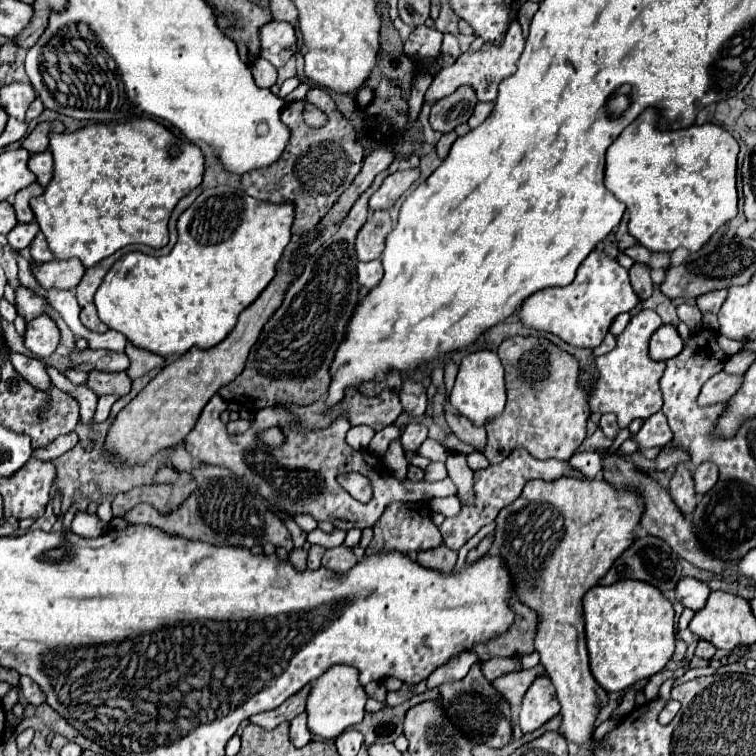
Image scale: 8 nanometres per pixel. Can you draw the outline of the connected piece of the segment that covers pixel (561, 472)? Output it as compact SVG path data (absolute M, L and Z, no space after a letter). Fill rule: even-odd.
M515 449L505 461L475 471L475 503L473 505L463 505L463 509L461 509L461 513L457 517L451 517L451 519L443 521L443 525L439 527L439 531L443 535L443 543L449 549L459 551L483 525L489 525L491 521L495 521L497 513L503 507L507 507L509 503L513 503L521 495L521 489L525 487L527 481L531 481L531 479L555 481L555 479L561 479L561 477L587 479L581 471L573 469L569 465L569 461L557 461L557 459L539 461L539 459L531 457L525 449Z

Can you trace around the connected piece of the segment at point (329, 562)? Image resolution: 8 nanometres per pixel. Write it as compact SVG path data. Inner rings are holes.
M345 545L327 549L327 553L323 557L323 567L333 571L333 573L347 573L355 563L357 563L357 557Z

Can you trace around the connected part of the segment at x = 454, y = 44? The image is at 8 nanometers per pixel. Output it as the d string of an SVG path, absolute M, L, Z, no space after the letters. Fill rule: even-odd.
M445 33L441 46L442 55L450 55L457 59L461 55L461 47L459 47L459 41L455 35L451 33Z

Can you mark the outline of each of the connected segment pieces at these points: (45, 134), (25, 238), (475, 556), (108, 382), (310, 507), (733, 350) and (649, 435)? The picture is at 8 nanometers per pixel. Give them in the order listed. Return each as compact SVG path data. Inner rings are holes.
M39 123L31 135L27 135L27 139L23 141L23 147L29 149L31 153L41 153L45 149L49 149L49 133L53 131L53 123Z
M35 221L31 223L17 223L9 233L7 233L7 241L15 251L21 251L23 247L31 245L31 241L35 239L35 235L39 233L39 227Z
M487 535L475 549L471 549L469 551L469 555L467 555L467 565L473 565L473 563L477 563L487 551L489 551L489 547L491 547L491 541L493 541L493 535Z
M89 371L89 379L85 383L91 391L101 395L127 395L131 389L131 379L127 373L103 373L103 371Z
M221 395L211 397L211 401L201 411L201 417L193 431L185 437L185 449L201 463L205 465L217 465L231 469L237 477L245 477L251 487L257 489L257 493L265 499L277 501L279 507L295 517L295 515L311 515L315 521L331 521L337 529L349 531L353 527L367 529L377 523L377 519L383 515L385 507L393 501L419 501L419 499L431 499L431 497L449 497L457 493L457 487L447 477L437 483L417 481L417 491L411 489L407 483L395 479L381 457L375 457L369 451L357 451L347 445L345 433L351 429L347 417L339 417L331 427L307 431L307 429L293 429L295 421L293 415L289 415L287 409L281 407L265 407L257 411L253 427L247 433L241 435L229 435L225 425L219 419L219 413L227 409L227 401L221 399ZM267 427L279 427L285 433L285 443L277 449L263 447L255 439L255 433ZM341 473L361 473L369 479L373 487L373 497L369 503L361 503L353 499L339 483L337 475Z
M718 334L717 340L722 350L724 350L728 356L731 356L740 352L740 350L743 349L747 341L747 340L743 340L743 341L732 340L725 337L722 334Z
M659 411L659 413L651 415L651 417L643 423L641 431L635 433L631 439L639 445L639 449L663 447L663 445L667 445L667 443L673 439L673 433L671 433L671 429L669 429L669 425L667 425L667 417Z

